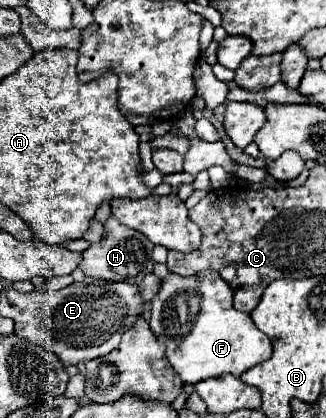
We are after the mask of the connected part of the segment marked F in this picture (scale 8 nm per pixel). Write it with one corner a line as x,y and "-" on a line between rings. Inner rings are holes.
202,271
190,277
168,273
160,293
152,299
150,327
166,345
166,357
184,383
198,383
208,377
232,373
240,377
250,367
272,355
272,343
248,313
232,307
232,289
216,271

